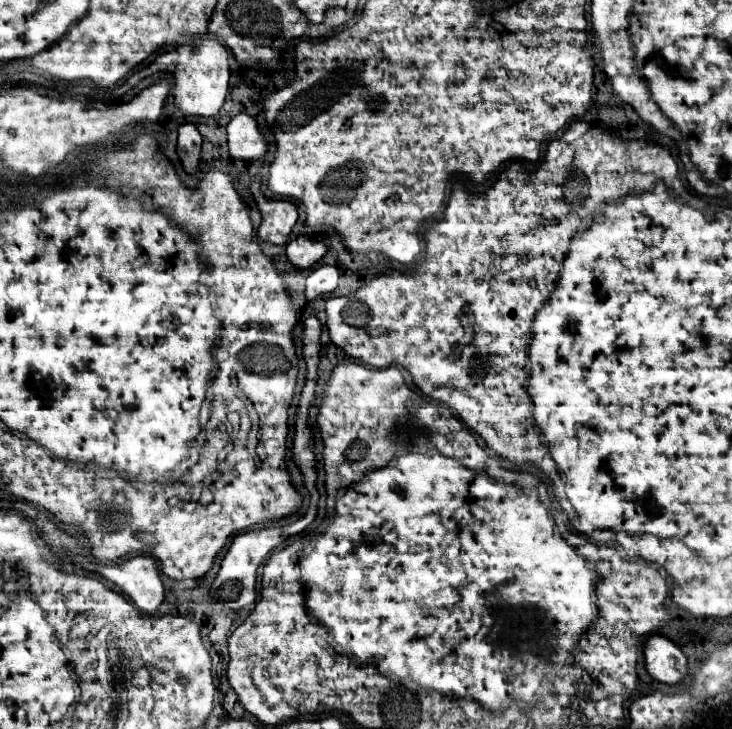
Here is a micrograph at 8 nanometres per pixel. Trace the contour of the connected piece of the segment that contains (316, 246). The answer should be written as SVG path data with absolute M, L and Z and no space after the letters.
M296 238L288 244L286 248L286 254L288 254L288 260L298 266L298 268L308 268L312 266L314 262L318 262L324 254L328 252L326 244L318 238Z

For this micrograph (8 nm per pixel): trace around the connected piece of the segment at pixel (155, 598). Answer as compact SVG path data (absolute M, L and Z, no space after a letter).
M134 556L122 564L96 564L94 572L122 588L122 592L148 616L154 616L164 602L160 568L150 556Z

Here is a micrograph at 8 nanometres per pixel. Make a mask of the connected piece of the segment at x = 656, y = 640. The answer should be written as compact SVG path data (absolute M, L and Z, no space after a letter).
M652 634L646 640L644 666L654 680L664 684L676 684L688 672L688 662L682 650L660 634Z

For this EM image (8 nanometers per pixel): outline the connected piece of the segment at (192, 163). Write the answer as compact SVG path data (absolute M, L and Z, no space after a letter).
M184 124L178 130L178 156L186 172L194 172L200 162L202 136L194 124Z

